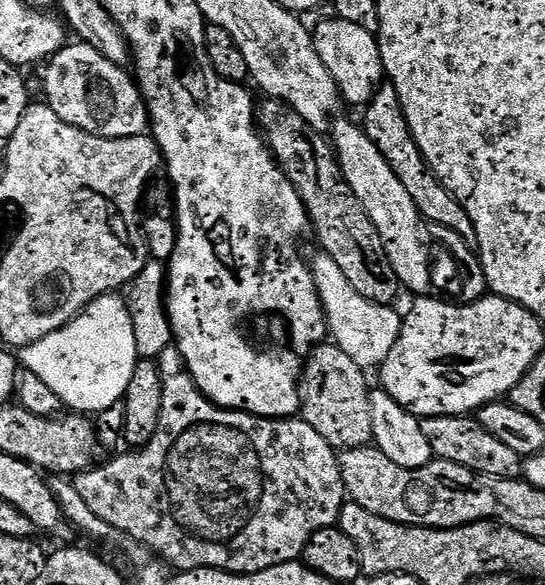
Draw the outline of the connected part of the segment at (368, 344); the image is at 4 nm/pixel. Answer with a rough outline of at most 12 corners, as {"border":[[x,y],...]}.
{"border":[[332,256],[312,258],[333,345],[381,367],[403,315],[348,284]]}

